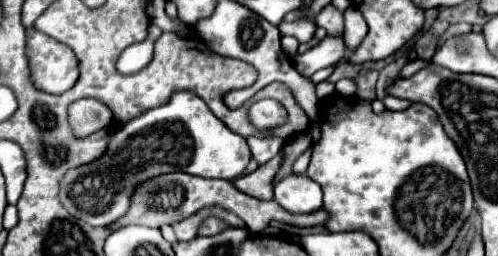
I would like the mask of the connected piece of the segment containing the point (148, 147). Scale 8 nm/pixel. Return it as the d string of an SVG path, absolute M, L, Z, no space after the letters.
M176 92L166 106L148 110L112 132L106 152L90 164L70 168L60 180L60 202L90 226L110 226L126 214L134 190L150 178L168 172L188 172L202 178L236 180L250 162L242 136L220 122L204 100L190 92Z

